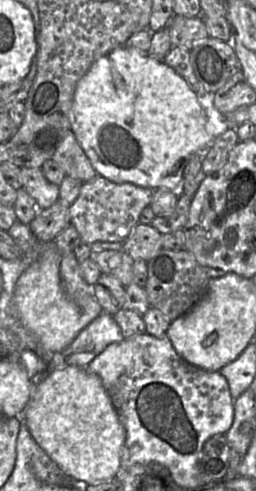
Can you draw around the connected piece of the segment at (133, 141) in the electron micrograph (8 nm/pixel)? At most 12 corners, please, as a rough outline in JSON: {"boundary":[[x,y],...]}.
{"boundary":[[126,45],[78,81],[97,174],[178,191],[212,124],[176,71]]}

